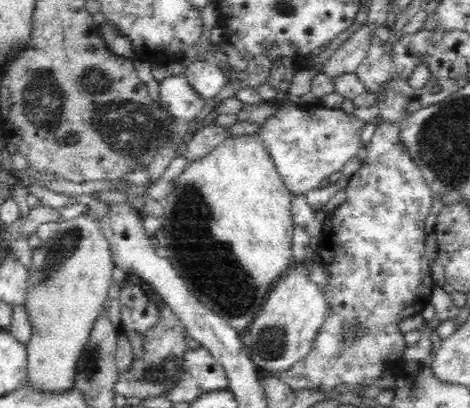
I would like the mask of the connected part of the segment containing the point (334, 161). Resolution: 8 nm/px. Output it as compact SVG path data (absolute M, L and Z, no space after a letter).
M285 104L258 132L270 147L277 171L288 194L296 200L310 190L321 188L323 179L342 170L346 162L358 158L365 121L342 109L323 105L295 107Z

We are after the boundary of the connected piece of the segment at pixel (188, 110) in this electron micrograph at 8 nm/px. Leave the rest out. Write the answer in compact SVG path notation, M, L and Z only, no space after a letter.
M184 74L171 75L158 81L158 97L182 121L196 118L205 105L205 101L194 92Z

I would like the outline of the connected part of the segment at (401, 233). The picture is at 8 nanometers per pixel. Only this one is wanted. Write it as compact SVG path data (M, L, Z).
M377 119L371 141L365 147L367 157L345 188L347 199L324 218L323 234L315 250L324 258L323 264L330 270L330 285L324 287L330 316L316 333L311 352L286 370L278 371L294 391L318 386L330 391L340 383L372 384L380 376L380 370L385 368L379 358L392 345L400 345L404 349L403 334L396 323L406 316L421 313L430 302L430 295L436 286L426 252L426 220L432 203L430 185L421 170L398 148L397 125Z

